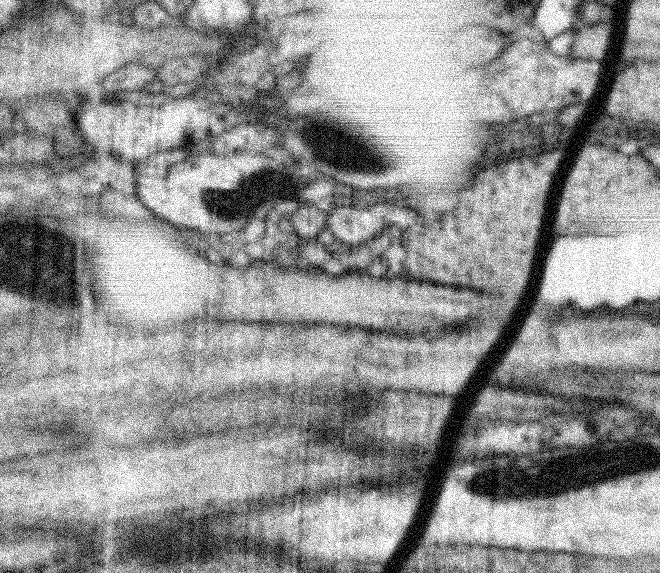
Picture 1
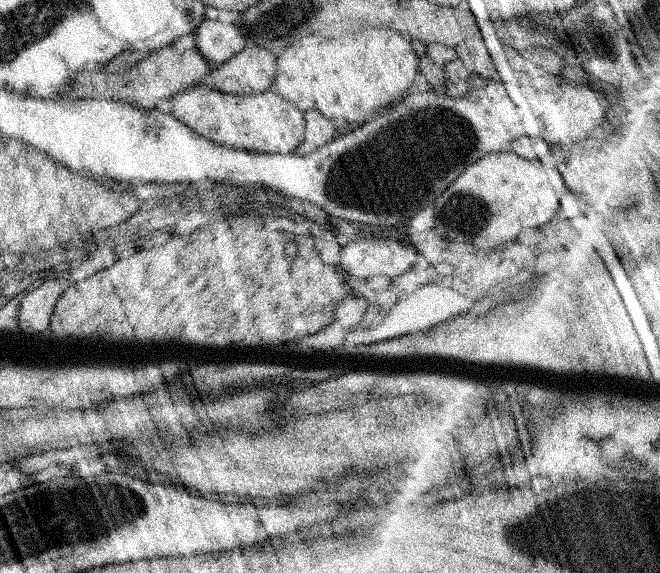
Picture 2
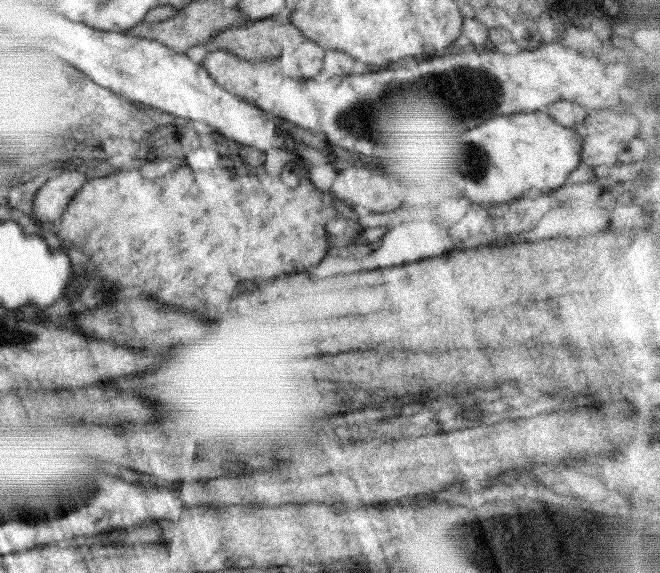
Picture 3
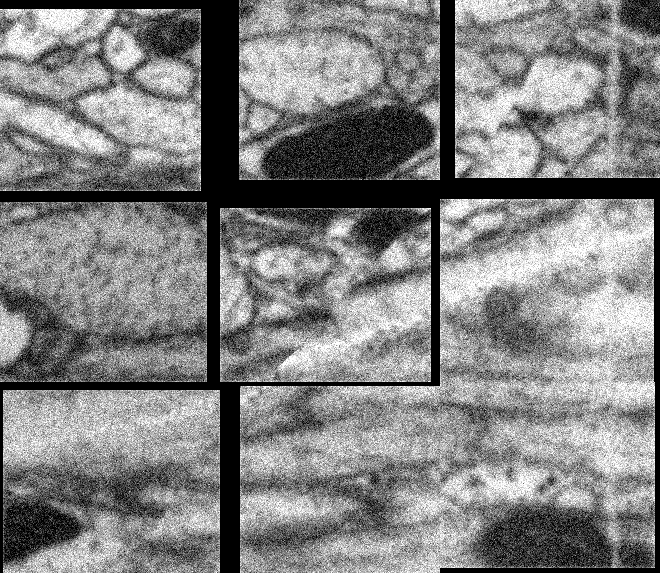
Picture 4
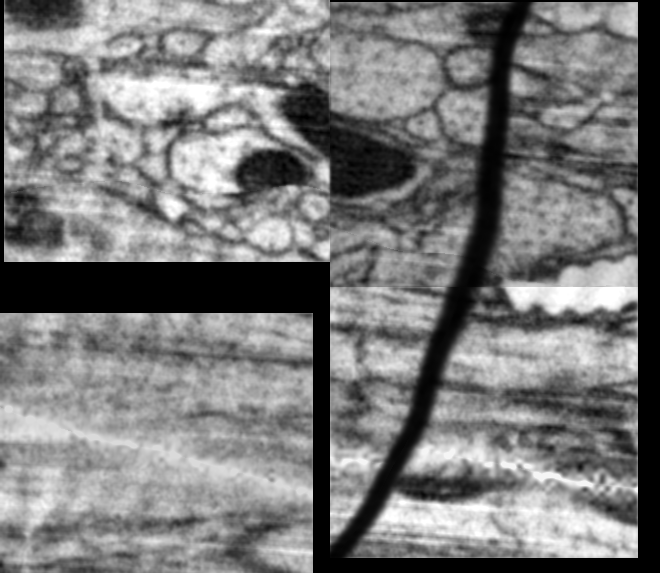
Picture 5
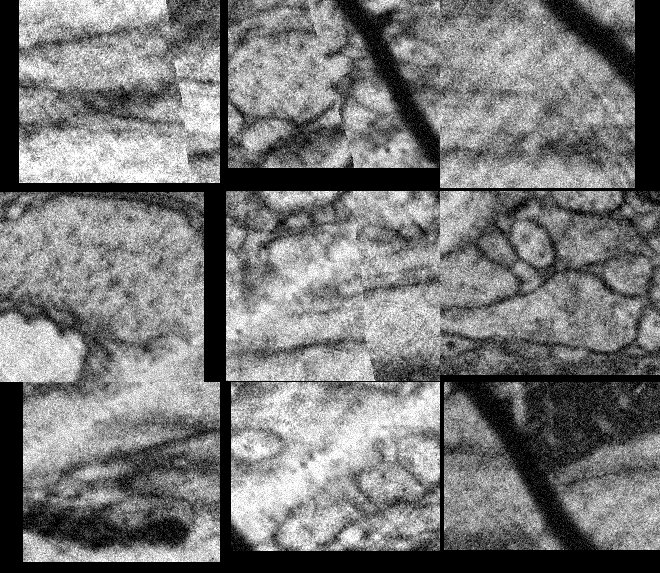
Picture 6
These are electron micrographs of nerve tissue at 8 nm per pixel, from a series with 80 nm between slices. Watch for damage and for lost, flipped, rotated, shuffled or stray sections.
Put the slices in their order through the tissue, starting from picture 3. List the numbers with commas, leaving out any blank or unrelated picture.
3, 2, 4, 5, 1, 6

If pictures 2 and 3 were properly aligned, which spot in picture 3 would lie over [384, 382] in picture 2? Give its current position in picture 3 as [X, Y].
[360, 368]

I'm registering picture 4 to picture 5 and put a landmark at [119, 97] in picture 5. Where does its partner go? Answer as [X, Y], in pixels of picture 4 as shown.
[592, 90]

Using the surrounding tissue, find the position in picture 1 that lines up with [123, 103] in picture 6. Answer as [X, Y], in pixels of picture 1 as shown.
[348, 464]

